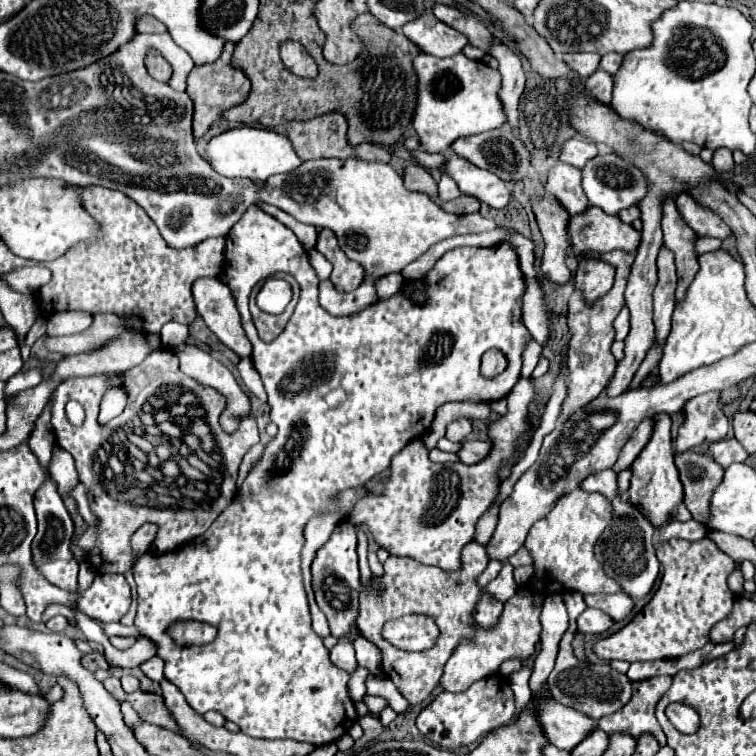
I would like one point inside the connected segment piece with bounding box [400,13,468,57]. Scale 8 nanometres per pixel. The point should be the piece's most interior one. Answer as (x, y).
(430, 34)

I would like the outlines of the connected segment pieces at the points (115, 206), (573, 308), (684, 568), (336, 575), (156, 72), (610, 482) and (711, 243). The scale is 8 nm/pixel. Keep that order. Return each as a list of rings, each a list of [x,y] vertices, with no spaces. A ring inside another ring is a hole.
[[[98,185],[88,187],[76,187],[82,199],[82,207],[94,217],[98,223],[98,239],[92,239],[90,243],[76,243],[76,247],[70,247],[70,251],[64,253],[64,257],[58,257],[52,263],[46,263],[46,267],[52,271],[50,283],[46,283],[38,291],[38,301],[42,309],[50,311],[64,311],[64,309],[80,309],[86,313],[114,313],[130,323],[130,329],[144,331],[144,333],[160,333],[162,325],[166,321],[185,321],[190,325],[196,317],[190,285],[198,277],[216,277],[224,267],[224,239],[214,237],[208,241],[202,241],[194,247],[176,249],[170,247],[160,231],[154,227],[154,221],[138,207],[136,201],[132,201],[128,195],[116,189],[104,189]]]
[[[610,251],[610,253],[598,255],[598,259],[604,259],[606,263],[616,267],[616,281],[614,281],[614,287],[610,289],[610,293],[604,295],[600,301],[596,301],[592,307],[586,307],[580,293],[570,295],[570,303],[568,303],[570,349],[568,349],[568,361],[566,361],[570,383],[568,383],[568,395],[562,403],[560,421],[566,421],[574,411],[578,411],[578,407],[594,401],[604,391],[604,387],[608,385],[608,381],[612,379],[612,373],[616,369],[616,359],[610,353],[610,345],[614,341],[612,321],[616,319],[618,311],[626,305],[624,289],[626,289],[626,283],[628,283],[630,265],[634,261],[634,255],[630,255],[626,251]]]
[[[706,537],[698,541],[670,539],[666,545],[656,549],[656,555],[662,565],[662,579],[656,593],[628,625],[594,643],[592,651],[600,659],[622,659],[634,663],[662,657],[682,657],[708,643],[710,627],[730,615],[735,599],[727,585],[732,559],[712,541]],[[696,595],[706,595],[706,601]]]
[[[340,521],[328,543],[316,551],[312,561],[312,589],[320,611],[326,615],[330,631],[334,637],[348,633],[350,623],[358,617],[358,593],[360,593],[360,573],[356,555],[356,529],[348,521]]]
[[[152,51],[152,53],[146,57],[146,69],[148,69],[148,73],[150,73],[156,81],[168,83],[168,79],[170,79],[170,65],[168,65],[158,53]]]
[[[604,469],[604,471],[598,471],[594,475],[588,475],[580,483],[580,489],[596,491],[596,493],[602,493],[602,495],[614,499],[616,497],[616,473],[612,469]]]
[[[696,237],[696,241],[694,241],[694,249],[698,255],[708,253],[708,251],[716,251],[716,249],[720,249],[720,245],[722,245],[722,241],[712,239],[712,237]]]

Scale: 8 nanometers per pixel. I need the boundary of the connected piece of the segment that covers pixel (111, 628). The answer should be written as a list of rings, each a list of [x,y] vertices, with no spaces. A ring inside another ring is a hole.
[[[102,623],[102,629],[108,637],[112,637],[112,635],[134,635],[134,637],[138,637],[136,627],[122,627],[120,623]]]

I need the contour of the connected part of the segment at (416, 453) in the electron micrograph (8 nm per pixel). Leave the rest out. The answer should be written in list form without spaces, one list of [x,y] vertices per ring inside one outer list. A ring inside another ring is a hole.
[[[520,379],[514,389],[508,395],[508,413],[488,423],[488,441],[492,443],[490,455],[482,459],[480,463],[466,465],[462,461],[456,463],[434,463],[428,459],[428,449],[422,445],[420,439],[410,441],[398,455],[394,455],[390,463],[390,477],[386,483],[386,489],[380,495],[366,495],[360,499],[354,507],[354,511],[348,515],[350,523],[364,523],[366,529],[372,533],[374,541],[386,549],[394,557],[412,557],[426,565],[436,565],[442,569],[458,569],[460,565],[460,551],[462,547],[472,541],[474,537],[474,525],[478,517],[492,505],[498,493],[498,479],[496,469],[500,463],[514,451],[516,445],[522,447],[522,439],[528,431],[526,415],[528,415],[528,403],[532,401],[534,389],[528,379]]]

